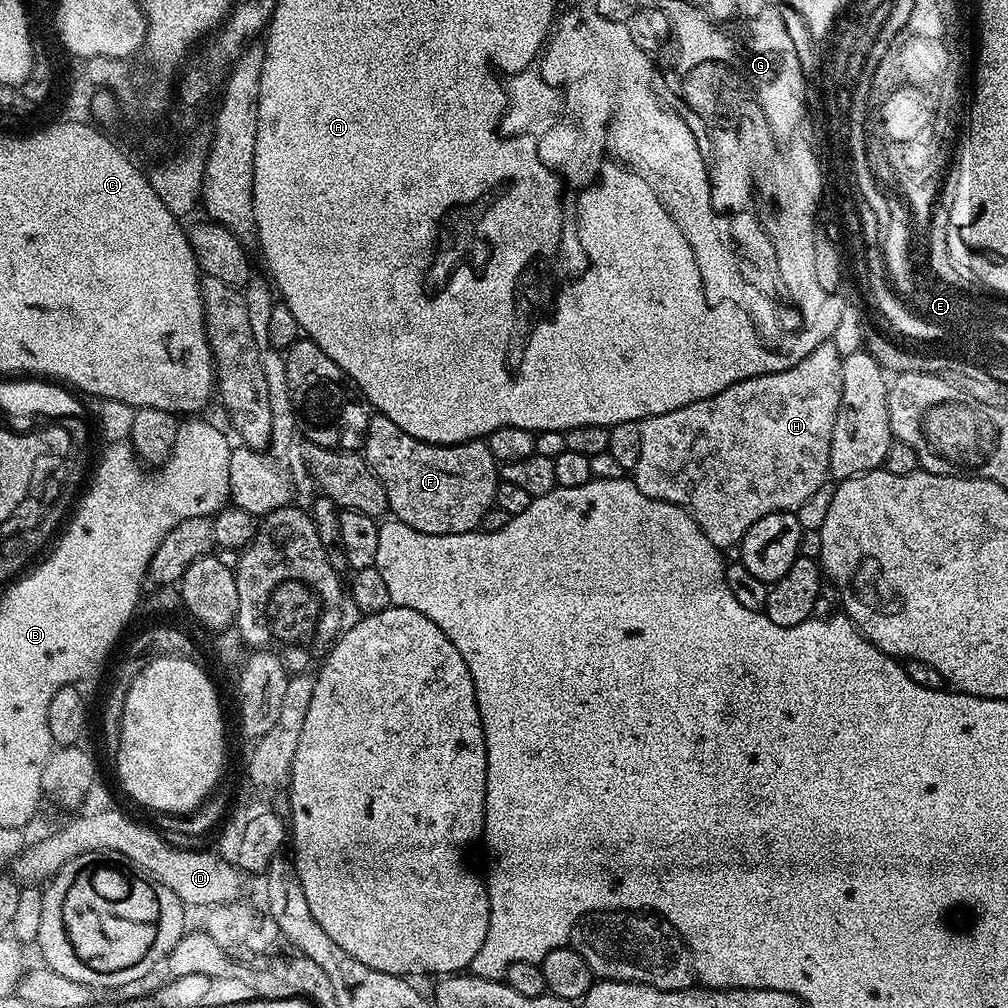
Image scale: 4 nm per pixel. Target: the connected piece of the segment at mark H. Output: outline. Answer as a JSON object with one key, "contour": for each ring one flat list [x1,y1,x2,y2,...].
{"contour":[[822,342,810,354,806,355,802,361,797,362,788,370,780,372,764,372,763,374,753,374,748,380,739,380,726,390,706,398,702,402,694,402,682,406,678,410,670,410,666,414,651,416,639,421,642,430,642,451,638,454,638,466,634,469,634,479,638,490,642,490,644,496,649,496,655,500,665,500,671,504,677,504,679,508,686,508,698,522,698,526,710,538,710,542,715,548,727,550,728,547,739,545,746,530,758,522,758,518,766,518,766,514,775,512,795,512,829,479,828,463,830,462,830,442,834,434,834,422,838,418,838,406,842,402,842,362,844,356,840,348,833,342]]}

